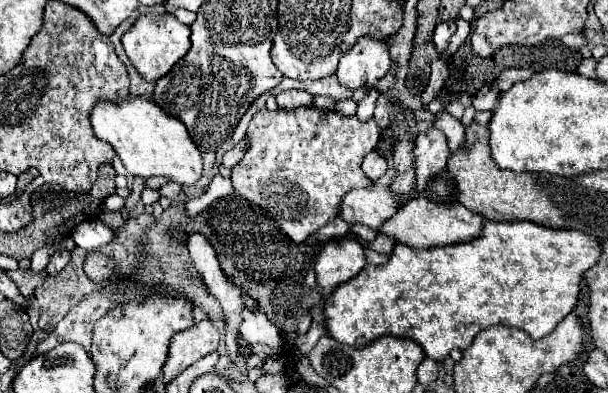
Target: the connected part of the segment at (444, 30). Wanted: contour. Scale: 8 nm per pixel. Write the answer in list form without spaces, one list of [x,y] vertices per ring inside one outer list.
[[[453,19],[453,21],[439,23],[439,25],[437,25],[433,41],[435,41],[435,45],[437,45],[437,51],[439,51],[441,55],[445,53],[445,49],[447,49],[447,41],[449,41],[449,37],[455,33],[455,29],[457,29],[457,21],[455,21],[455,19]]]

